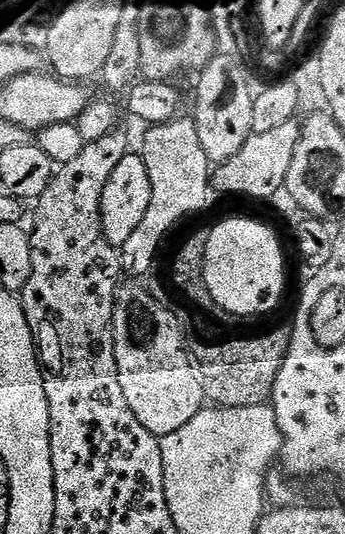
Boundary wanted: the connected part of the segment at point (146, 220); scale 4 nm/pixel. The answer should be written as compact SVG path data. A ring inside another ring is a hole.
M180 115L171 122L145 129L145 142L139 146L147 175L151 175L151 207L143 215L143 223L135 227L131 239L120 246L121 268L130 278L141 276L153 265L165 236L192 213L201 213L209 205L209 185L211 189L211 163L203 146L199 143L199 131L192 116Z

